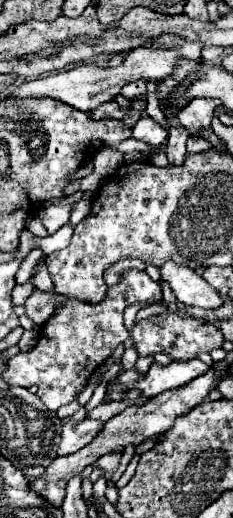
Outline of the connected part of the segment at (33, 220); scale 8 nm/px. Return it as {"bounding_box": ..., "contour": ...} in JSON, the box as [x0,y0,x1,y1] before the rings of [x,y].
{"bounding_box":[24,215,47,237],"contour":[[[28,215],[24,220],[25,228],[33,235],[43,237],[47,235],[45,227],[42,225],[37,215]]]}

